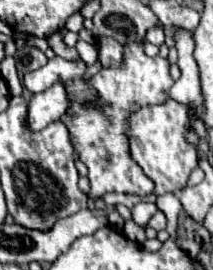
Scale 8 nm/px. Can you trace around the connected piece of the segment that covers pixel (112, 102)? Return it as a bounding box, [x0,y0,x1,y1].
[24,41,172,199]

